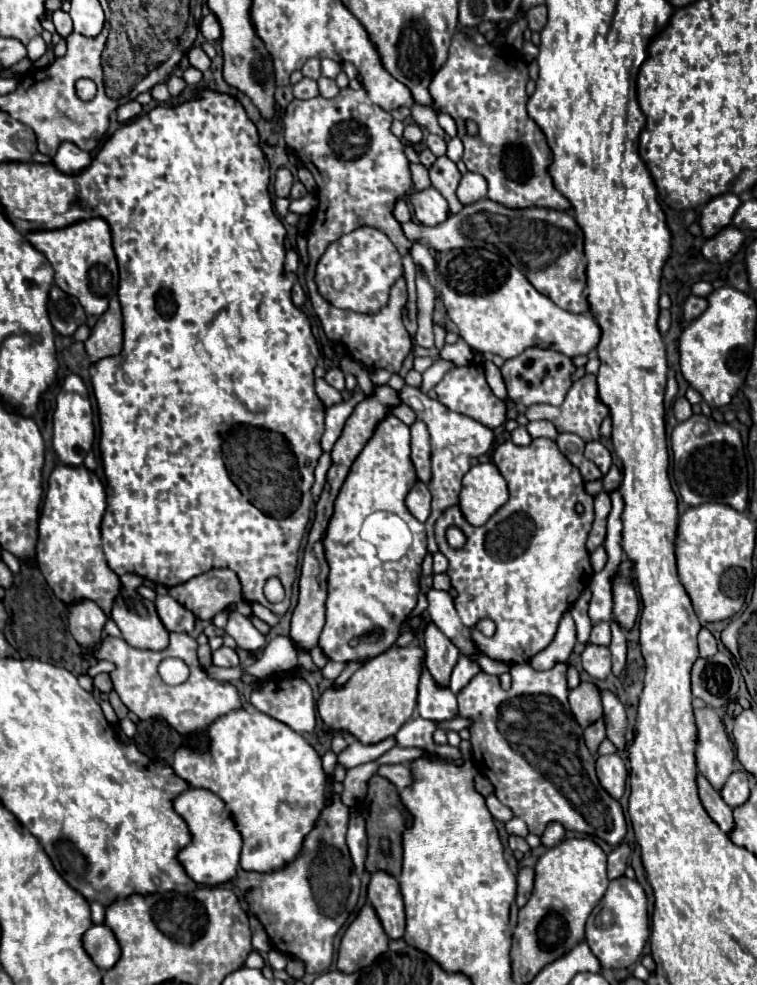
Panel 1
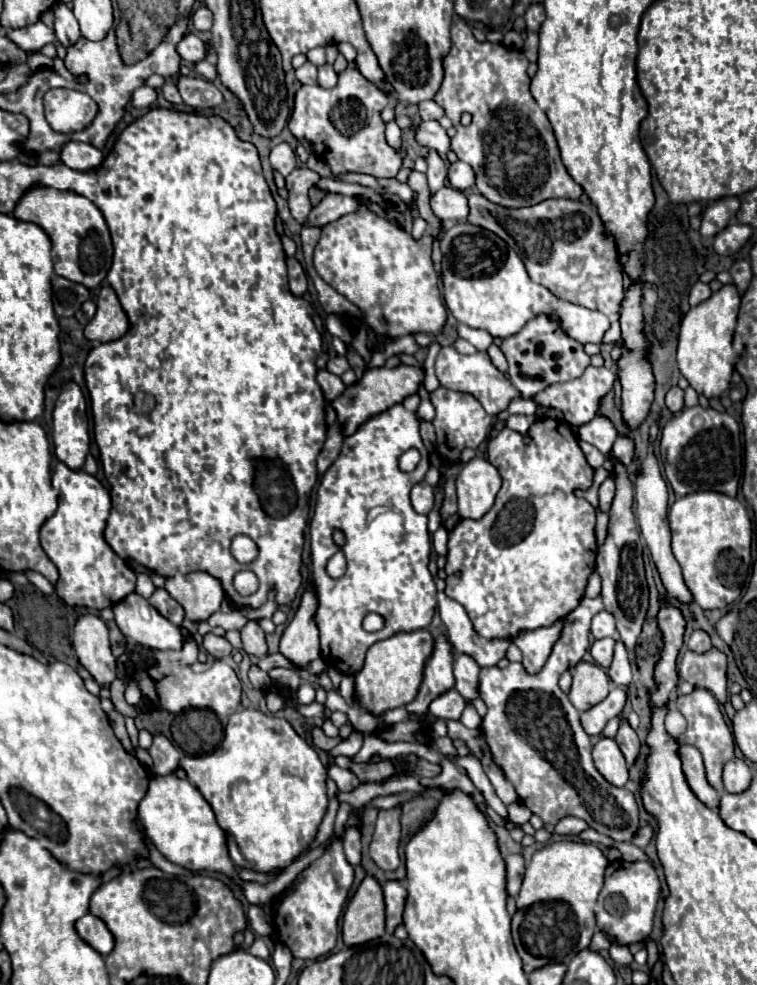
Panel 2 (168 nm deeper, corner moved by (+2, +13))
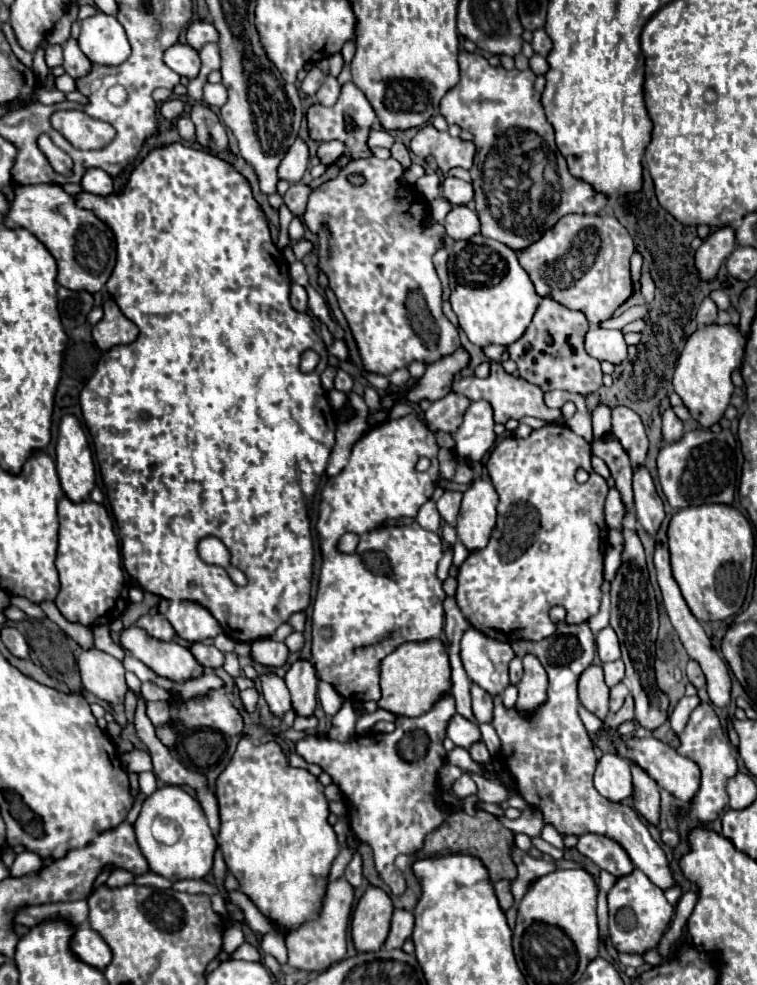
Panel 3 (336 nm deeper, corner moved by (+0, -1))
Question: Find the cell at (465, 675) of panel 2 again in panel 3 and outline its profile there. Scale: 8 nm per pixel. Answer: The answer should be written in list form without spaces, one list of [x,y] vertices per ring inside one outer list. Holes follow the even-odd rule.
[[[474,682],[470,686],[470,694],[472,694],[472,710],[474,710],[476,720],[480,724],[490,722],[492,720],[492,696]]]

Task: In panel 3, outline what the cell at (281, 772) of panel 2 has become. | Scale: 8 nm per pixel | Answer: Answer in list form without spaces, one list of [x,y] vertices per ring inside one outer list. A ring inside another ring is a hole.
[[[242,734],[234,756],[228,766],[216,778],[214,794],[220,806],[220,832],[218,846],[224,854],[228,870],[240,882],[240,890],[250,896],[258,910],[274,920],[282,932],[292,930],[318,914],[318,902],[322,902],[322,890],[326,890],[326,876],[332,860],[340,852],[340,844],[334,828],[328,822],[328,800],[324,786],[304,768],[292,768],[288,756],[278,742],[254,744],[248,734]]]

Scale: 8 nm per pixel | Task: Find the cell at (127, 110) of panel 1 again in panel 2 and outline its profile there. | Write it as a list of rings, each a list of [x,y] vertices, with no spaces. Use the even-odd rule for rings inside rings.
[[[142,86],[142,88],[138,88],[138,90],[132,94],[132,104],[134,104],[136,108],[148,108],[150,104],[156,102],[156,98],[158,98],[158,92],[156,92],[154,88]]]

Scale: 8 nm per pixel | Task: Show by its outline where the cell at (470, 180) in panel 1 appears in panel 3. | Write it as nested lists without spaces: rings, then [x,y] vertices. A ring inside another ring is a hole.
[[[444,178],[442,186],[444,186],[444,198],[454,206],[456,204],[468,204],[474,196],[472,184],[464,182],[460,178]]]

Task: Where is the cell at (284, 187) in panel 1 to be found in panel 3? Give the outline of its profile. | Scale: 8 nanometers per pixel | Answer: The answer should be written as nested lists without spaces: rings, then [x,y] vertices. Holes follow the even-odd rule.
[[[296,140],[278,166],[278,178],[286,180],[290,184],[300,182],[306,168],[308,168],[308,146],[306,146],[306,142]]]

